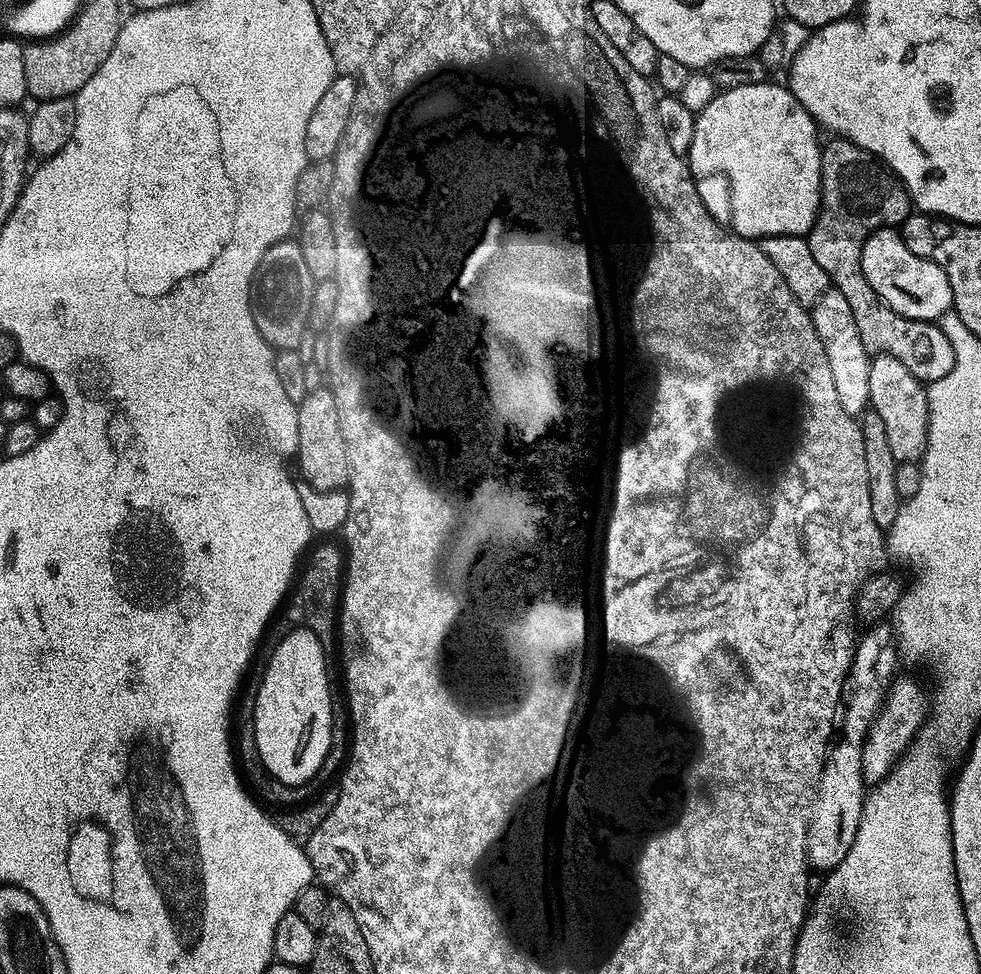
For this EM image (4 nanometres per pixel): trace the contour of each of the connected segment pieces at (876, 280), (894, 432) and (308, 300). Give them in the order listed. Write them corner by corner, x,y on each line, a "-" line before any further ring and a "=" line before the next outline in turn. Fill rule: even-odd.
881,226
866,238
866,242
860,251
860,273
866,278
870,290
880,299
880,302
894,314
898,314
907,320
939,321
944,311
952,308
952,291
946,278
946,274
927,255
914,254
904,244
904,237
887,226
=
878,355
871,361
866,372
866,394
868,390
868,404
876,412
882,436
888,439
888,448
892,451
896,462
916,462
925,455
920,444
928,446
928,420
920,420
920,412
912,412
912,408
920,408
920,404
929,404
929,393
925,385
916,379
906,366
900,368
902,362
892,364
894,358
891,356
888,364
884,364
=
295,239
281,240
266,250
255,274
252,275
252,313
260,337
272,345
273,349
278,350
278,338
280,338
276,336
278,334
276,330
309,327
308,311
312,308
312,283
314,283
312,271
304,261
302,250
-
268,324
272,324
270,332
268,334
261,332

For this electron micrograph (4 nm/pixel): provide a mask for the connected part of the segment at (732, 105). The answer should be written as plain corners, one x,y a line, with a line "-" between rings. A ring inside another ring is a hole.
768,83
737,84
717,91
716,97
695,117
696,132
692,140
704,144
704,132
708,132
708,140
712,140
708,148
716,148
716,156
720,156
720,160
728,164
728,172
732,172
732,184
736,184
736,221
731,227
737,237
804,236
820,211
822,144
816,141
818,125
785,85
783,88
780,84

